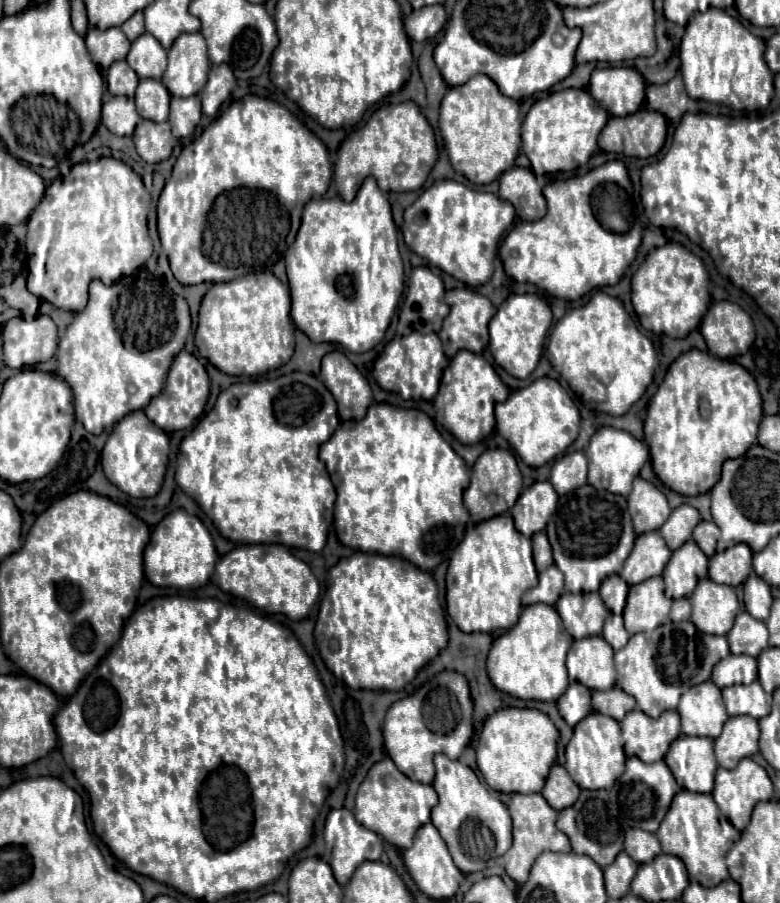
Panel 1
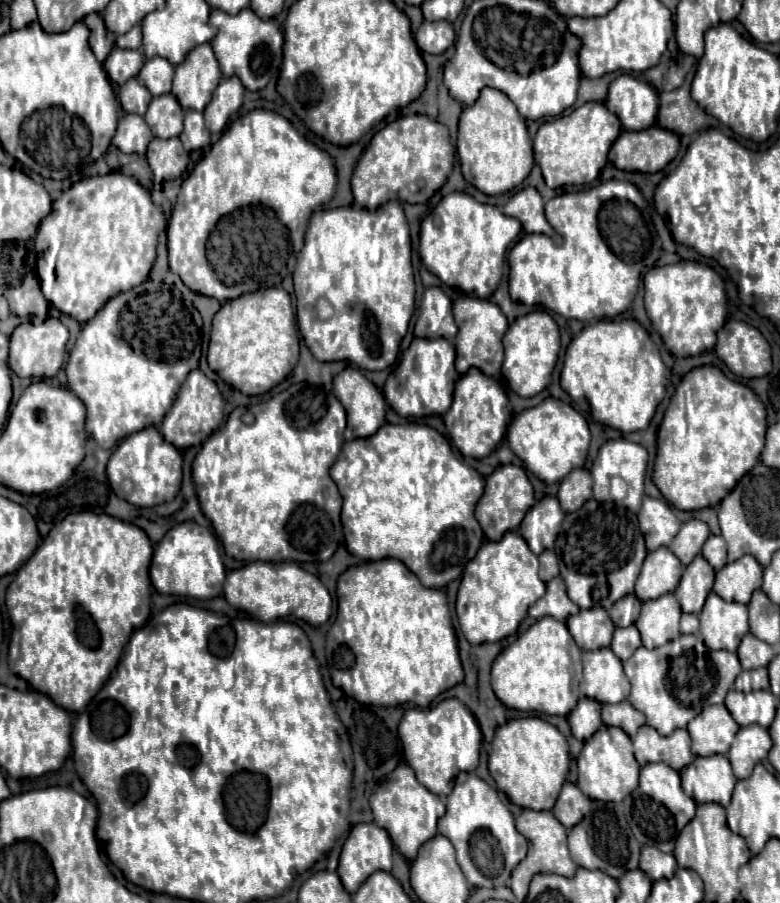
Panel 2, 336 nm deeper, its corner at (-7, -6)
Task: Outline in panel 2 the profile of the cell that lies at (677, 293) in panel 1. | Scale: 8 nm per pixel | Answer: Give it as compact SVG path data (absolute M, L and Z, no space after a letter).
M676 262L650 268L644 274L644 304L652 326L674 356L696 356L712 350L716 332L726 322L726 292L722 278L700 262Z

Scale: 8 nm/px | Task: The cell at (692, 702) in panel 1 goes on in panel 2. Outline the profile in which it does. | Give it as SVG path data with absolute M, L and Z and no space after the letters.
M710 704L688 724L694 756L726 754L738 728L724 704Z

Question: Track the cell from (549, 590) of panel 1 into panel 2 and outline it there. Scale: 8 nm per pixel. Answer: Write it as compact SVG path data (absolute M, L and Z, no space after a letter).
M558 576L554 580L550 580L546 584L546 594L530 606L528 614L532 618L544 618L544 616L554 616L556 620L566 620L568 616L572 616L574 612L578 612L580 608L568 598L566 594L566 584L564 580Z

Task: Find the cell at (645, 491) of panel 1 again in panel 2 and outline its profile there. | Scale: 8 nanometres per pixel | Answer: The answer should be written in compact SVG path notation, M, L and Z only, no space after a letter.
M644 496L638 512L638 522L646 540L648 550L668 546L680 528L680 520L674 516L670 504L662 498Z

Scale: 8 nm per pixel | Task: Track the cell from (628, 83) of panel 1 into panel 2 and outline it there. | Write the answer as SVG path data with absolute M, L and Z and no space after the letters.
M620 74L608 88L606 106L622 120L624 130L650 128L658 114L658 92L630 74Z

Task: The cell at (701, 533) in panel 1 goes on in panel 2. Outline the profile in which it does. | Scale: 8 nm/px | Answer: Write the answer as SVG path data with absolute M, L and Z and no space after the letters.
M710 536L702 546L702 556L706 556L714 570L722 568L726 564L726 542L722 540L722 536Z

